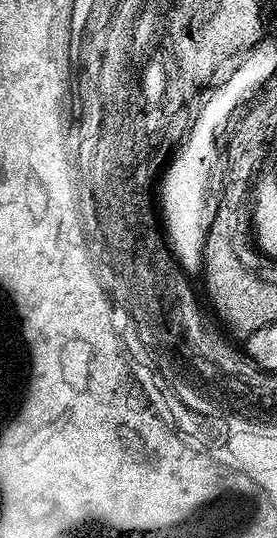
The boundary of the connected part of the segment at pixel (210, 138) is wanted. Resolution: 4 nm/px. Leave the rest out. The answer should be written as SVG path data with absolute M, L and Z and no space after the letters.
M208 96L203 104L204 108L201 110L200 114L198 112L197 116L193 119L192 129L189 130L187 138L180 144L169 161L169 164L165 167L158 186L160 218L165 235L168 237L173 257L183 269L187 270L188 268L190 270L196 270L196 272L203 269L205 242L208 239L208 234L218 213L217 203L214 200L212 202L210 198L212 194L210 190L212 174L213 172L215 174L217 166L222 158L220 142L218 146L218 136L220 140L222 129L233 117L233 114L236 112L234 111L235 108L238 108L236 100L232 98L214 100Z

